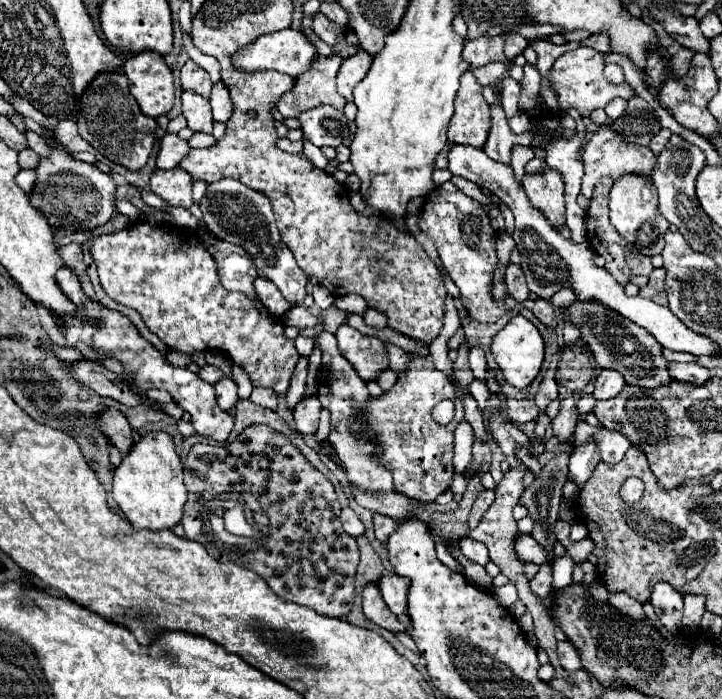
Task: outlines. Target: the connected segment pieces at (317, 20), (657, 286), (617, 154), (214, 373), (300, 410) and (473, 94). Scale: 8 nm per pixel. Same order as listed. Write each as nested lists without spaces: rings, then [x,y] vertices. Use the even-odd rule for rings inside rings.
[[[320,12],[314,16],[312,30],[340,58],[350,58],[352,54],[356,54],[356,50],[360,50],[358,38],[356,38],[356,34],[354,34],[352,28],[348,28],[348,26],[336,26],[334,22],[328,22],[328,18],[324,14],[320,14]]]
[[[654,268],[654,272],[650,274],[650,282],[640,288],[640,296],[654,300],[656,304],[668,306],[668,298],[664,292],[664,278],[666,278],[666,270],[664,268]]]
[[[602,126],[590,140],[588,144],[584,146],[584,166],[586,166],[586,174],[582,178],[582,194],[586,198],[592,196],[594,192],[594,186],[596,182],[602,178],[602,176],[612,176],[612,178],[620,178],[624,174],[630,174],[630,172],[638,172],[638,174],[650,174],[654,164],[656,164],[656,156],[652,154],[650,148],[644,148],[644,146],[636,146],[636,144],[630,144],[630,142],[624,142],[624,138],[610,126]]]
[[[206,364],[206,366],[202,366],[202,368],[198,370],[198,376],[200,376],[202,380],[206,380],[208,384],[216,384],[224,374],[222,374],[222,370],[220,370],[220,368]]]
[[[316,396],[310,398],[302,398],[296,408],[294,408],[294,422],[296,422],[296,430],[302,436],[312,436],[318,430],[318,418],[320,418],[320,400]]]
[[[472,72],[461,76],[454,106],[456,112],[450,120],[448,140],[482,148],[490,130],[490,106],[482,98],[482,86],[476,82]]]

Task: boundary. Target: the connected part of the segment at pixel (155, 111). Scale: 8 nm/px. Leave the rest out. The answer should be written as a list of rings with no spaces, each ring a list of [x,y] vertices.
[[[152,50],[130,56],[124,64],[130,92],[146,116],[162,116],[174,104],[174,78],[164,58]]]

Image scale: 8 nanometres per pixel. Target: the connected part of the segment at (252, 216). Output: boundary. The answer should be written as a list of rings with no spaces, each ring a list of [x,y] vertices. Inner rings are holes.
[[[224,178],[224,180],[208,184],[206,194],[200,202],[200,210],[204,214],[202,220],[206,222],[208,230],[220,240],[242,246],[254,260],[258,276],[274,282],[278,290],[284,294],[284,298],[288,298],[288,302],[300,304],[304,300],[308,276],[296,264],[290,248],[282,242],[280,232],[276,228],[274,214],[272,214],[272,206],[266,194],[256,192],[238,180]]]

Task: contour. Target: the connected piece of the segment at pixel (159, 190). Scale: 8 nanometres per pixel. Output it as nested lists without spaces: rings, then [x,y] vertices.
[[[156,170],[150,178],[150,190],[160,196],[168,206],[182,206],[190,208],[192,200],[192,176],[182,170]]]

